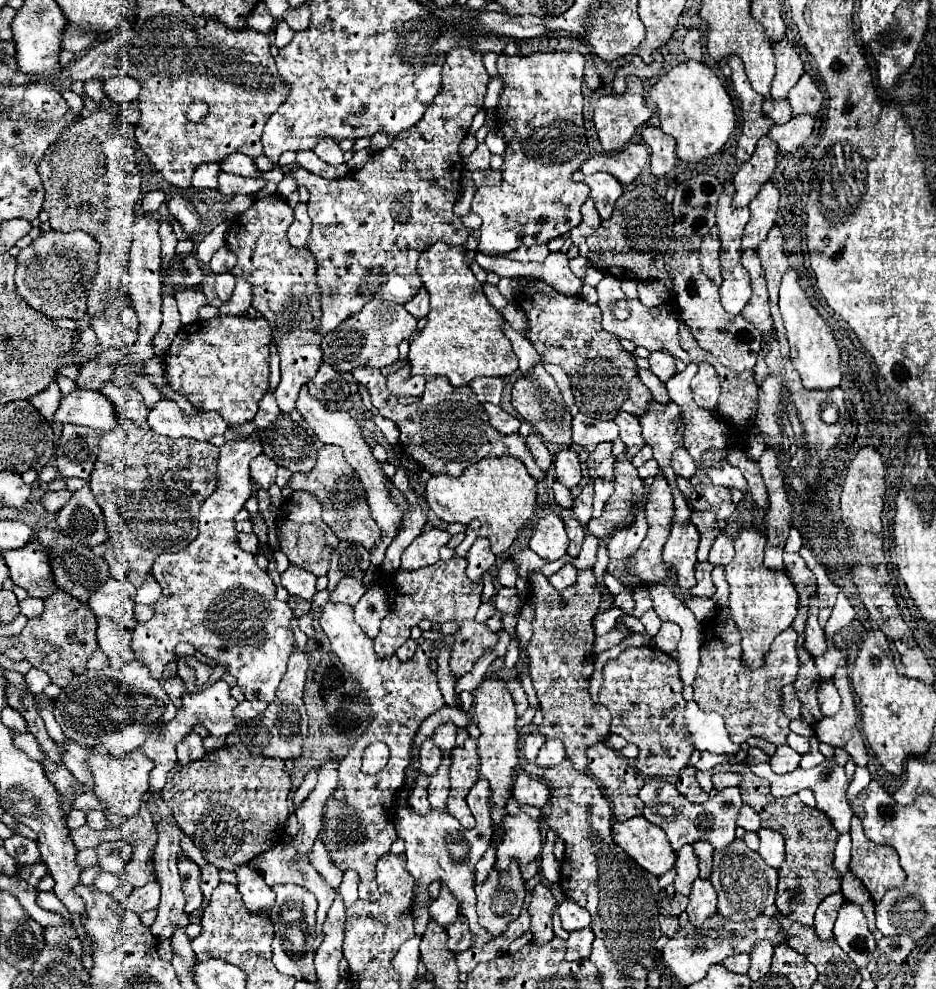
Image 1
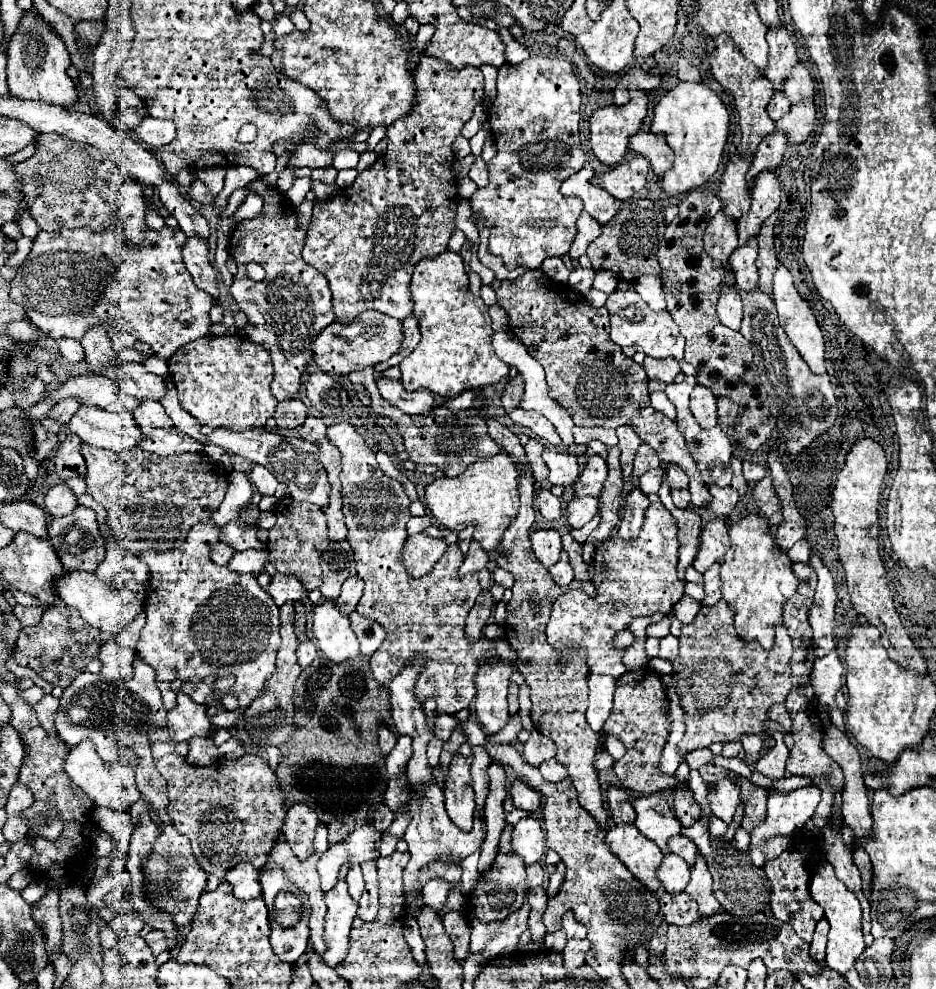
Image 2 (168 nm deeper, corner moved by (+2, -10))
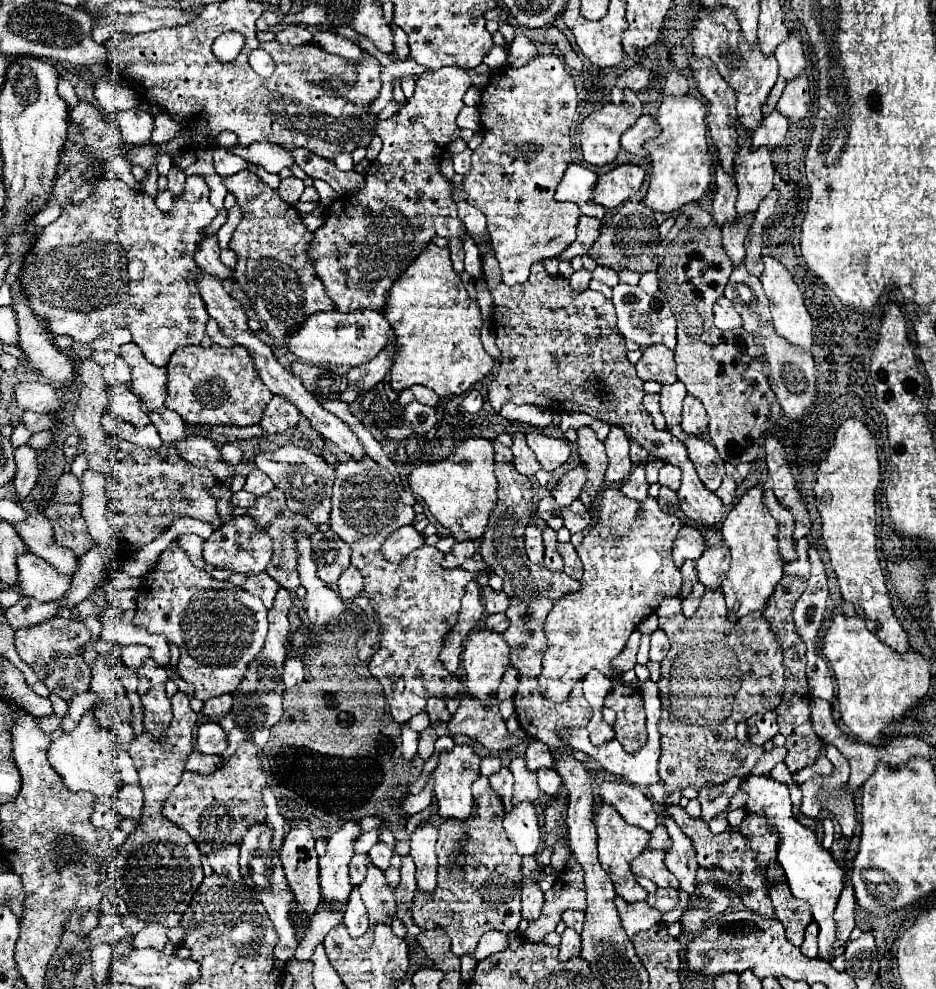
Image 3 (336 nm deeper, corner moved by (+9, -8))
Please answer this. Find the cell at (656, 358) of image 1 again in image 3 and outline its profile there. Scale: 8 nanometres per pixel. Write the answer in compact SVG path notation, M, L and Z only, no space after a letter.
M650 346L638 360L636 372L644 382L654 380L660 384L674 384L674 354L666 346Z

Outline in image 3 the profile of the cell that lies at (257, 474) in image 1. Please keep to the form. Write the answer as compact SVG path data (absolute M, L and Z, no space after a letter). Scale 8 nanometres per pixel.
M252 470L252 472L246 476L246 486L244 486L246 492L252 492L252 494L256 494L256 496L264 496L264 494L268 494L272 488L274 488L274 482L272 482L270 476L264 474L262 470Z

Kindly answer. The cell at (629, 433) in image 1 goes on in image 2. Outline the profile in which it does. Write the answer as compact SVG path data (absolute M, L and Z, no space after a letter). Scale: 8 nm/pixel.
M629 426L617 428L617 436L619 436L619 450L621 450L621 470L623 470L623 476L629 478L633 472L635 452L641 446L641 438Z

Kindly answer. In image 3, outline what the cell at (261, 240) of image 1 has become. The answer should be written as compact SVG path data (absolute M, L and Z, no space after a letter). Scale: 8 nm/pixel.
M240 170L222 178L230 194L236 196L242 208L242 220L230 240L230 250L236 252L238 264L234 268L236 286L248 296L256 316L264 324L264 332L272 338L276 348L286 348L286 342L304 320L314 312L328 312L334 302L324 292L320 278L314 274L312 262L306 254L308 242L314 238L304 226L302 216L294 206L286 204L274 188L264 184L250 170Z

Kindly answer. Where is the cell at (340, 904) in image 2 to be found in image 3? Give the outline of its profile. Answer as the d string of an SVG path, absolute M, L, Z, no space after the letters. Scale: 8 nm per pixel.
M346 822L336 834L328 838L326 854L320 858L320 888L322 902L330 908L346 904L352 890L348 880L348 862L354 856L354 842L358 838L358 822Z

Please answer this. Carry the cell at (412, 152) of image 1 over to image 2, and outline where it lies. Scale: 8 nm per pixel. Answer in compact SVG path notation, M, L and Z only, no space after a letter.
M421 56L421 62L419 62L419 66L415 70L415 78L413 80L415 80L415 90L417 90L417 104L413 104L413 112L409 112L409 116L401 116L401 120L395 120L387 128L387 136L385 136L385 140L387 140L387 152L381 154L371 168L367 168L365 172L361 172L351 186L341 188L333 198L329 198L325 202L317 200L315 208L313 208L313 220L311 220L311 226L307 230L307 242L305 242L305 248L303 248L303 260L307 264L311 264L313 268L317 268L327 278L329 288L333 292L333 310L335 310L335 316L343 324L349 324L355 316L359 316L365 310L377 310L377 312L383 312L383 314L393 316L397 320L409 318L411 312L413 312L413 300L411 300L411 292L409 292L409 282L411 282L411 274L413 274L415 264L419 260L423 260L423 258L433 258L433 256L445 252L447 250L447 242L453 236L453 230L457 228L457 224L455 224L455 214L457 214L457 180L455 180L455 174L453 174L455 156L453 156L451 144L461 134L463 124L473 116L475 106L483 100L483 74L481 74L479 68L453 70L453 68L449 68L441 60L435 60L435 58L429 58L429 56Z

